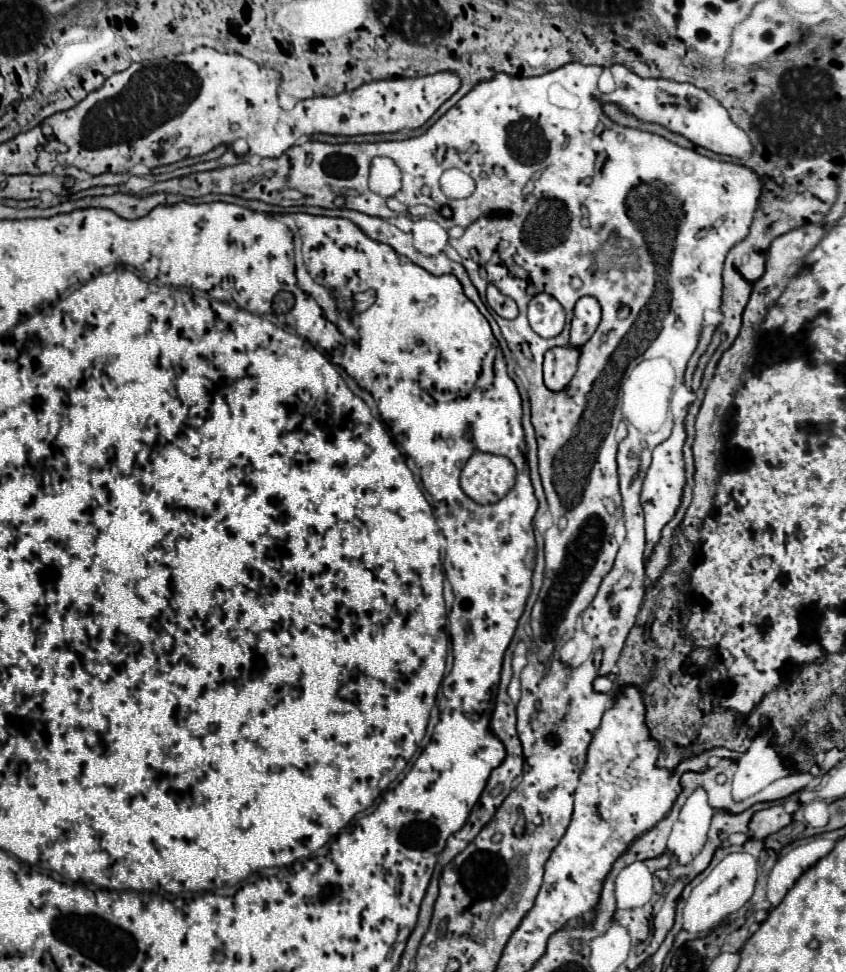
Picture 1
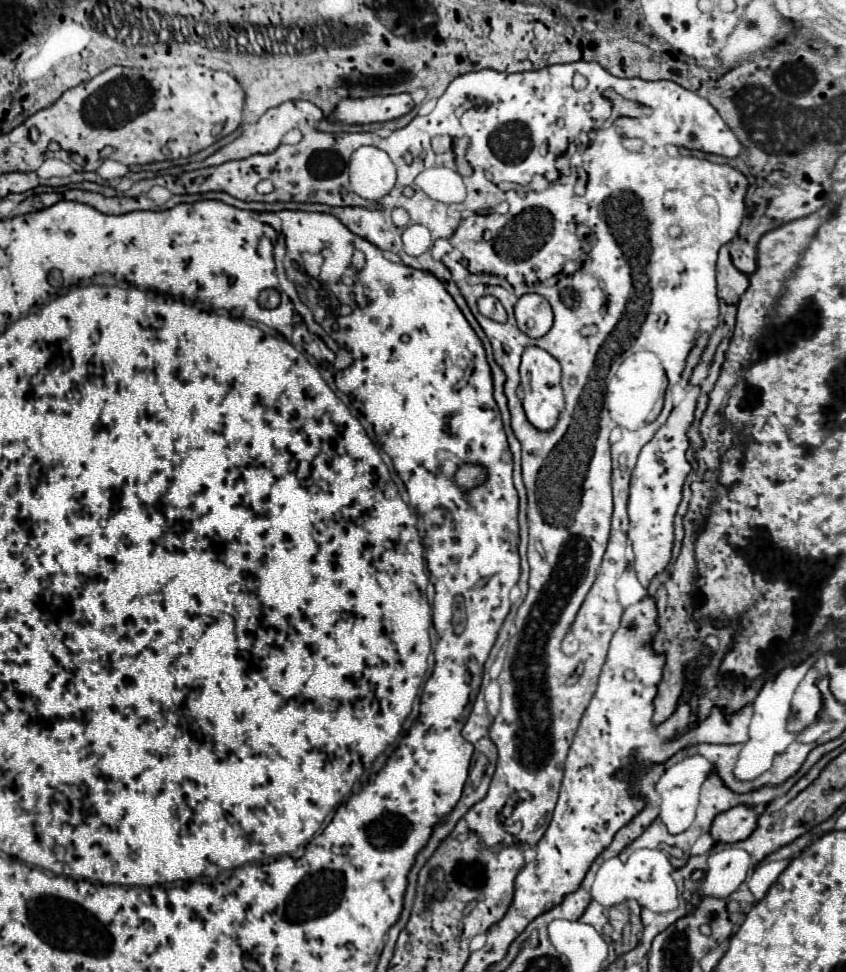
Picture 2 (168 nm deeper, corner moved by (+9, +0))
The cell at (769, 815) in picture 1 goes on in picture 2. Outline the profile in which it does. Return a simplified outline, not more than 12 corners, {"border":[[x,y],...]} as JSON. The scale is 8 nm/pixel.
{"border":[[739,805],[715,817],[719,843],[743,841],[757,829],[759,813]]}

